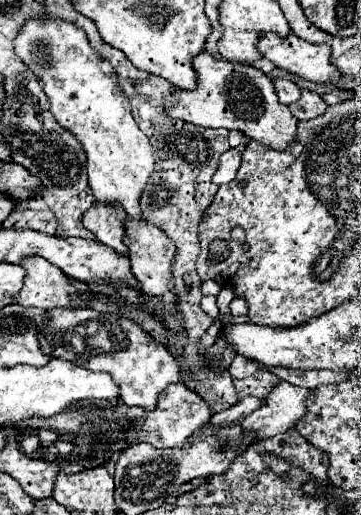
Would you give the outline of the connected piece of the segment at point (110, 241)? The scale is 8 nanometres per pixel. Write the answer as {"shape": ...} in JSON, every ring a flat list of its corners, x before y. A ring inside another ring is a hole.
{"shape":[[93,202,93,206,83,214,83,226,99,238,101,244,113,248,115,252,129,254,123,244,123,220,127,212,119,204,101,204]]}

